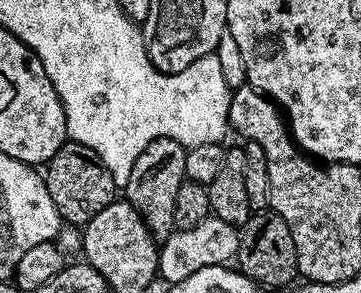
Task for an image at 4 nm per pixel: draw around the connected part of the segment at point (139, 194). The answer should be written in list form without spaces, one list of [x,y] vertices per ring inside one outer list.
[[[157,138],[136,156],[136,164],[132,164],[132,176],[124,184],[125,201],[140,212],[144,224],[149,228],[155,240],[165,240],[174,233],[174,217],[176,216],[176,192],[180,192],[180,184],[187,181],[184,172],[184,160],[187,147],[171,138]]]

